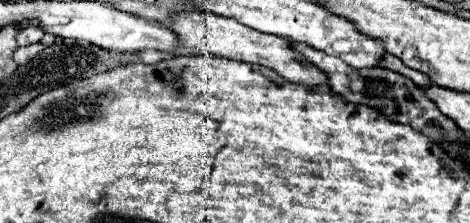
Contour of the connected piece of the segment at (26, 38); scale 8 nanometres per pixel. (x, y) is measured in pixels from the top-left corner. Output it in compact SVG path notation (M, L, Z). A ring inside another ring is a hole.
M22 28L20 34L16 34L16 44L18 46L36 44L36 42L40 42L42 36L44 36L44 32L40 28Z

